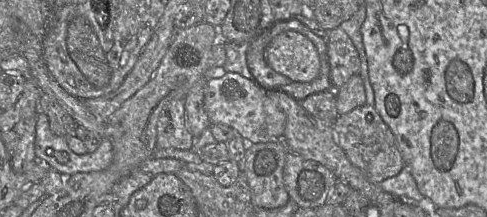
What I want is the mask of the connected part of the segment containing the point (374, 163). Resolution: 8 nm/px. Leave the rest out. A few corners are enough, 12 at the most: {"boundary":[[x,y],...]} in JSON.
{"boundary":[[374,105],[340,115],[333,129],[349,161],[380,185],[405,167]]}

